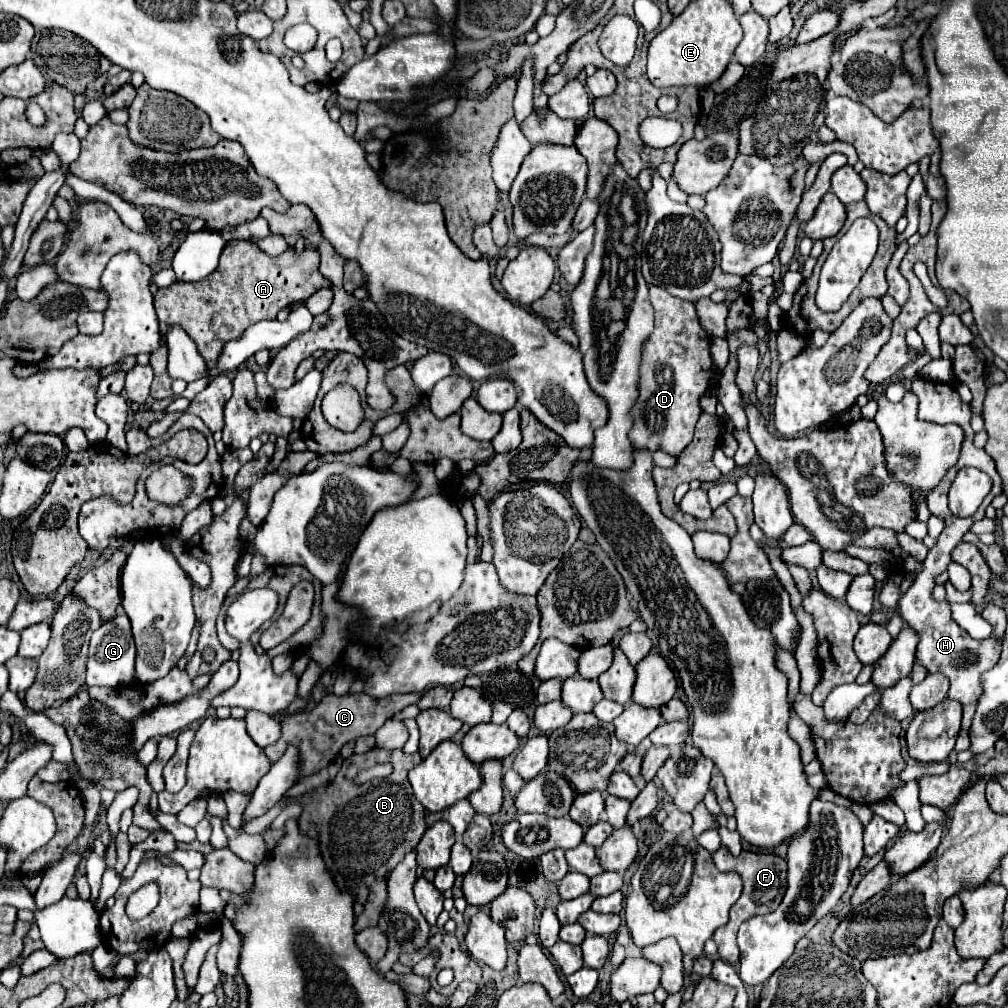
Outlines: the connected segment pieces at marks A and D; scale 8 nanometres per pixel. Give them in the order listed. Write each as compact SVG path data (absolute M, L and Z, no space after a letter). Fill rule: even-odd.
M232 240L226 244L218 270L214 270L210 278L204 278L202 282L174 282L172 286L158 290L154 296L154 306L160 320L162 344L156 352L150 354L150 366L154 368L150 396L155 400L173 397L170 388L172 378L166 372L164 344L164 336L170 326L182 326L196 342L196 348L208 368L214 368L222 346L228 340L240 338L250 324L260 320L274 320L282 308L296 302L306 302L320 288L330 288L332 284L320 274L318 264L320 252L316 248L304 248L302 252L296 252L294 246L288 246L280 256L268 256L248 240Z
M650 286L650 300L656 310L656 326L642 352L640 398L632 410L634 426L630 440L638 450L662 450L678 456L694 436L694 426L702 414L700 398L710 390L714 366L710 356L710 336L700 326L694 304Z

